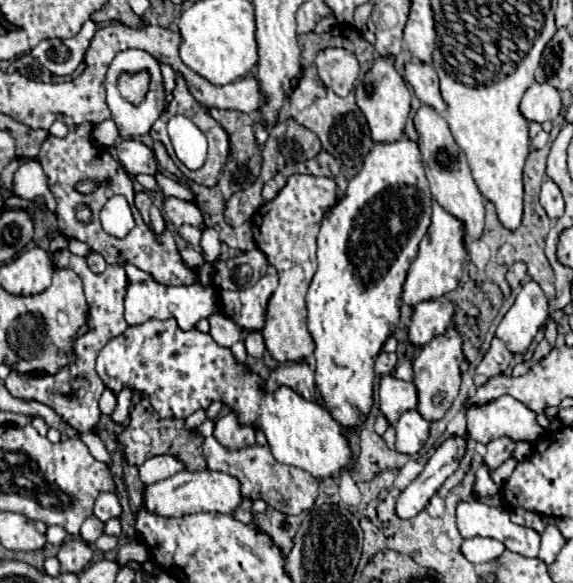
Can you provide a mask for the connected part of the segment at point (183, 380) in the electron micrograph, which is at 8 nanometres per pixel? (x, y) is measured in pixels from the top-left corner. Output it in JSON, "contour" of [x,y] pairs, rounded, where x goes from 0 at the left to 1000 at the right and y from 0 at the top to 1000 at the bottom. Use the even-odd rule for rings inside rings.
{"contour":[[[260,547],[250,557],[222,561],[218,571],[194,581],[173,605],[169,640],[183,664],[201,674],[208,674],[215,660],[225,660],[260,681],[281,715],[326,719],[344,702],[361,702],[372,688],[386,684],[417,708],[424,729],[459,736],[483,791],[522,801],[550,822],[592,818],[599,808],[609,808],[616,784],[609,756],[599,732],[567,698],[529,684],[504,664],[462,674],[449,643],[428,636],[400,599],[382,595],[365,571],[351,571],[347,564],[323,571],[309,564],[302,547]]]}

